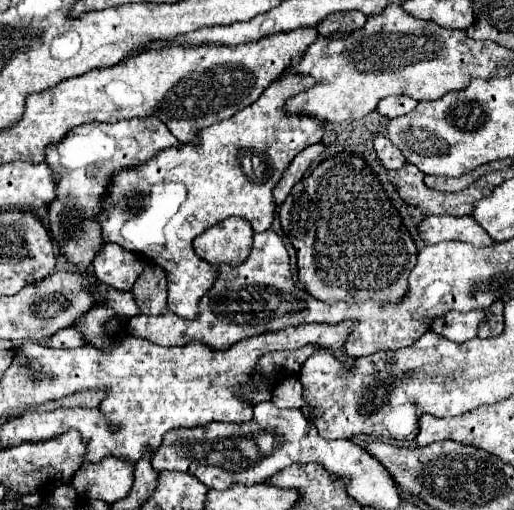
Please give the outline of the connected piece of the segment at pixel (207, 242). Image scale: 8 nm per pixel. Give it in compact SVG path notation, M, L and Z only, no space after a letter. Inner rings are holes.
M225 218L195 238L195 254L209 264L239 264L247 258L253 228L243 218Z

